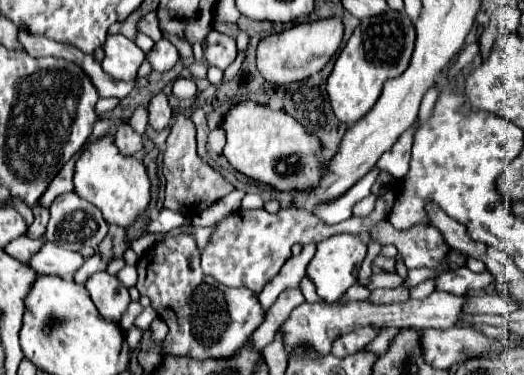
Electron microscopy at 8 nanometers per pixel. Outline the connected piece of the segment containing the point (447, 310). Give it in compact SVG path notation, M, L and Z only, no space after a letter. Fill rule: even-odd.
M433 292L431 296L423 300L407 300L401 304L375 304L369 300L363 302L335 302L335 304L301 304L297 306L291 316L279 326L279 334L285 346L287 356L291 358L297 352L309 354L309 358L325 358L325 354L331 354L331 344L335 338L363 328L363 326L397 326L397 328L449 328L455 326L461 318L461 306L465 298L455 296L449 292Z

